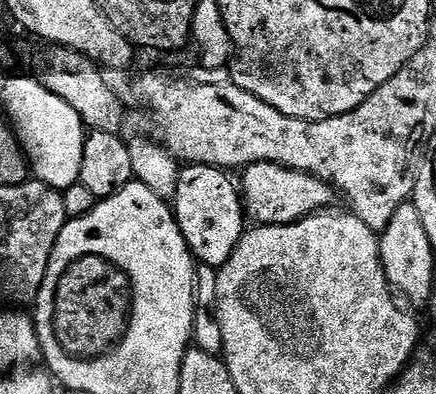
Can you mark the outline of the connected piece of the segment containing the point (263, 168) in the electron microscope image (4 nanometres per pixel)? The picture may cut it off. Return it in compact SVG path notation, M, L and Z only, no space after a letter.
M252 163L245 167L240 180L240 193L247 217L257 225L282 226L293 224L317 210L332 206L336 192L324 181L302 171L291 170L276 163Z

